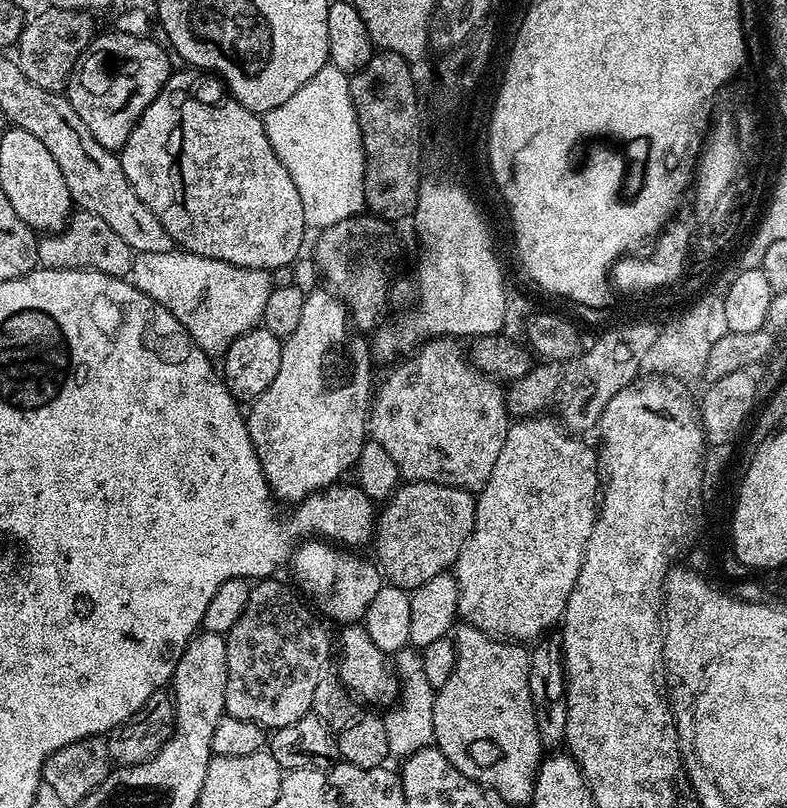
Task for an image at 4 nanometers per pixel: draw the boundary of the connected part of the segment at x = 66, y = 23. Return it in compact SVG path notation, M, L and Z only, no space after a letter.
M45 7L45 12L29 19L20 31L20 38L14 48L14 59L19 64L23 74L42 86L42 89L63 93L72 72L76 68L79 56L92 43L98 29L92 21L93 13L78 8Z

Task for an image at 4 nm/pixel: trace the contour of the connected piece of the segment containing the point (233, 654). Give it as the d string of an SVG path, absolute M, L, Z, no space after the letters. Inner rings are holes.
M265 578L251 585L250 598L247 599L246 609L242 612L242 616L238 618L238 622L236 622L225 635L225 640L227 642L227 680L226 690L224 691L225 713L232 717L253 721L266 730L275 730L282 726L288 726L291 722L296 722L300 718L309 715L316 684L318 684L319 680L324 676L324 668L330 656L330 638L327 630L318 620L320 618L315 615L309 608L309 605L301 598L301 595L290 584L288 586L279 580L278 578Z

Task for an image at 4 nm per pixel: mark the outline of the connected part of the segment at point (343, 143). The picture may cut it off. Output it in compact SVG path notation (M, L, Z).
M331 62L324 64L306 86L286 98L282 106L263 113L262 119L266 138L278 154L278 162L286 166L286 174L294 178L294 187L298 189L298 198L302 198L302 214L309 229L319 230L342 222L351 216L359 216L365 211L364 202L364 147L362 134L358 126L358 114L350 94L352 85L349 73L338 70Z

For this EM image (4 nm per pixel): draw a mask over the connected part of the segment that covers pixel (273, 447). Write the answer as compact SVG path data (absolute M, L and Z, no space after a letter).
M316 288L305 295L302 319L294 334L282 342L282 362L278 362L274 382L262 390L257 400L251 401L249 408L252 409L246 412L250 442L254 442L268 489L277 501L285 500L288 506L295 506L307 496L337 483L343 477L340 475L359 461L368 432L370 397L374 392L372 350L367 339L355 336L360 334L354 331L348 310L340 297L324 288Z

